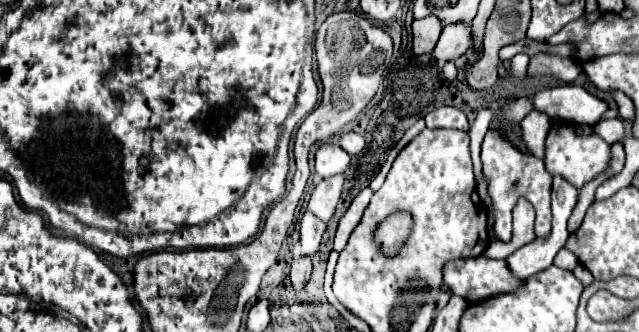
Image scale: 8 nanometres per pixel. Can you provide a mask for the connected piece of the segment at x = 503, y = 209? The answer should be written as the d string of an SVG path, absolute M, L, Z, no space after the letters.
M490 130L486 134L486 138L482 142L482 154L480 156L482 156L482 172L486 176L488 194L490 194L488 214L494 218L496 238L502 240L502 242L510 242L510 238L512 238L512 208L516 206L518 198L526 198L536 210L534 234L538 238L548 236L548 232L552 228L550 226L550 222L552 222L552 176L544 168L544 162L530 156L530 154L522 154L508 140L504 140L496 130Z

